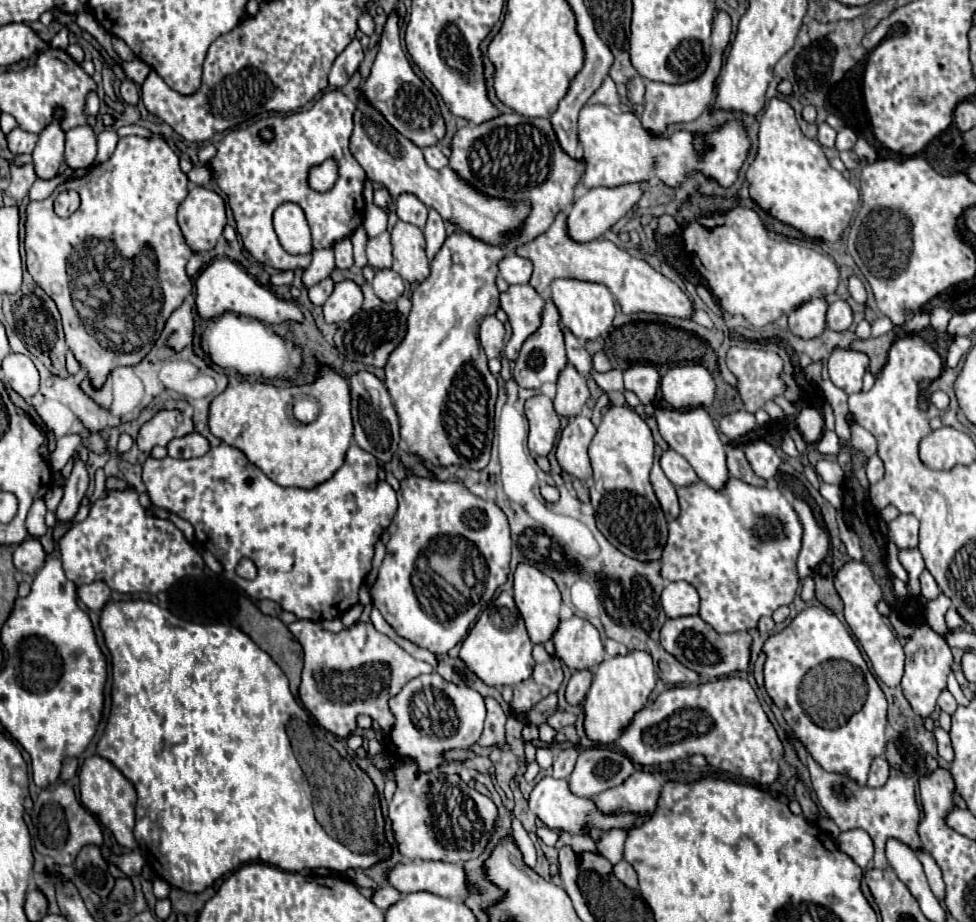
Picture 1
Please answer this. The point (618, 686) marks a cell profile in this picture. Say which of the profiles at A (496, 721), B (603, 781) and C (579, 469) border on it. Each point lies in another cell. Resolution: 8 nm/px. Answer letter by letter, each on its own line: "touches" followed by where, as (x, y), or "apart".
A: apart
B: touches (603, 746)
C: apart

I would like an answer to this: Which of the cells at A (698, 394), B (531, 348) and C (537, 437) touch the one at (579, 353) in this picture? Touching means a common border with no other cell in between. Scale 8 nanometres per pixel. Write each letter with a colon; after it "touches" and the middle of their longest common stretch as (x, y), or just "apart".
A: apart
B: touches (564, 344)
C: apart

